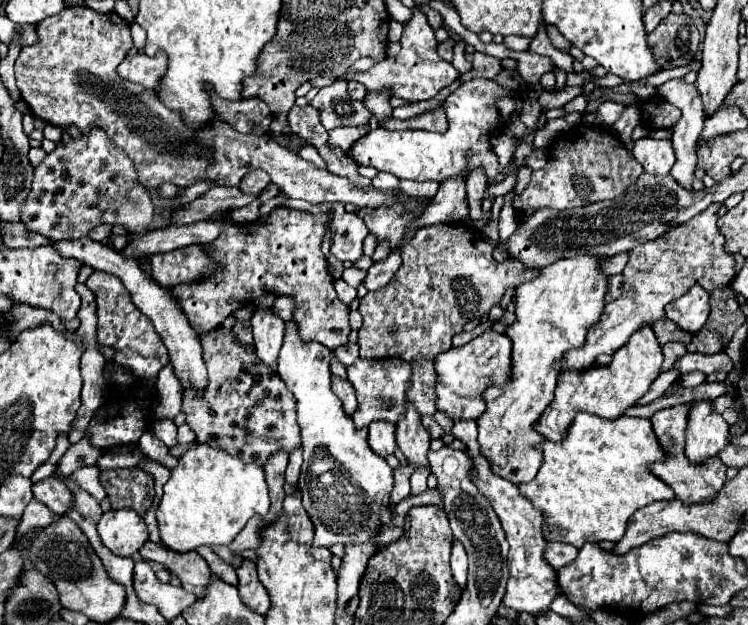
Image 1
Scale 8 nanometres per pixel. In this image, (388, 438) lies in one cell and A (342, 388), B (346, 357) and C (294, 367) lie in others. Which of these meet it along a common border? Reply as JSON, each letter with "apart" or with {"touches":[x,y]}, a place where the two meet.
{"A":"apart","B":"apart","C":{"touches":[370,446]}}

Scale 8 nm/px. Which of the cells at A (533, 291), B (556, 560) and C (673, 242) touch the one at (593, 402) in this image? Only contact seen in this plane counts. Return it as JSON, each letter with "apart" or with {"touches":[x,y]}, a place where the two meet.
{"A":{"touches":[546,408]},"B":"apart","C":{"touches":[631,335]}}

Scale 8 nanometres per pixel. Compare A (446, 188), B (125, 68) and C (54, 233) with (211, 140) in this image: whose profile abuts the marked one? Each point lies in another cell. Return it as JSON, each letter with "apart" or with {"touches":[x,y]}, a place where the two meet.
{"A":{"touches":[425,208]},"B":{"touches":[130,80]},"C":{"touches":[122,149]}}

